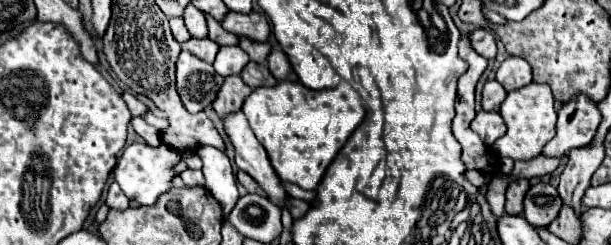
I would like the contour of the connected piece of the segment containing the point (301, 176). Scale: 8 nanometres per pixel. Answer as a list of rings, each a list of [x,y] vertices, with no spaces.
[[[290,81],[276,83],[274,87],[256,87],[244,99],[242,113],[256,139],[268,151],[278,177],[308,191],[318,187],[326,167],[366,115],[360,103],[350,103],[338,89],[314,91]]]

